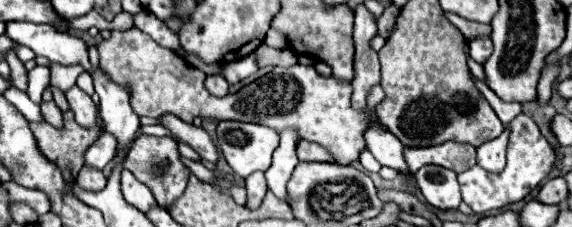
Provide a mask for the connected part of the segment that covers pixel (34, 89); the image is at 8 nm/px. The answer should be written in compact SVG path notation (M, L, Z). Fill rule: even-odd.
M36 65L32 71L28 71L28 97L34 103L42 103L42 91L50 85L50 69Z

